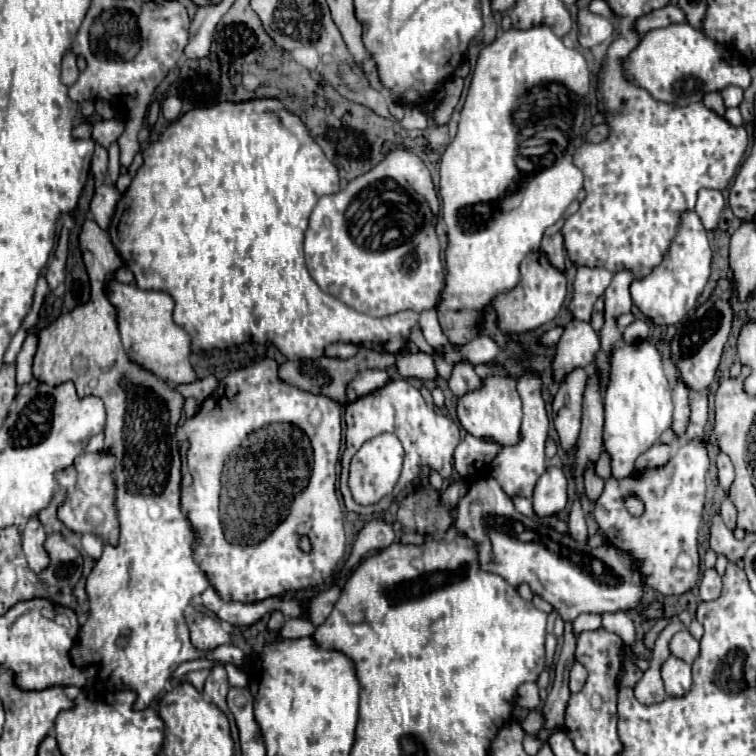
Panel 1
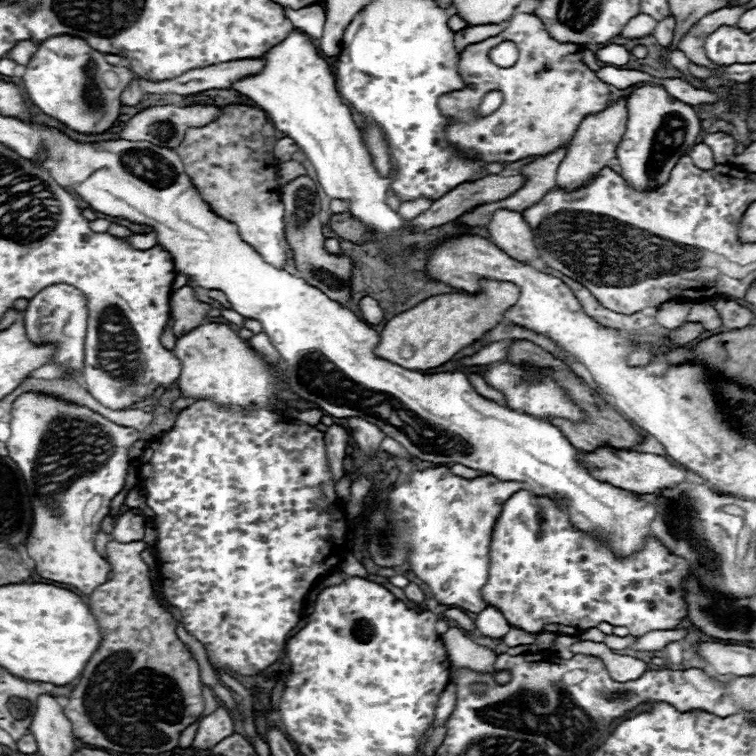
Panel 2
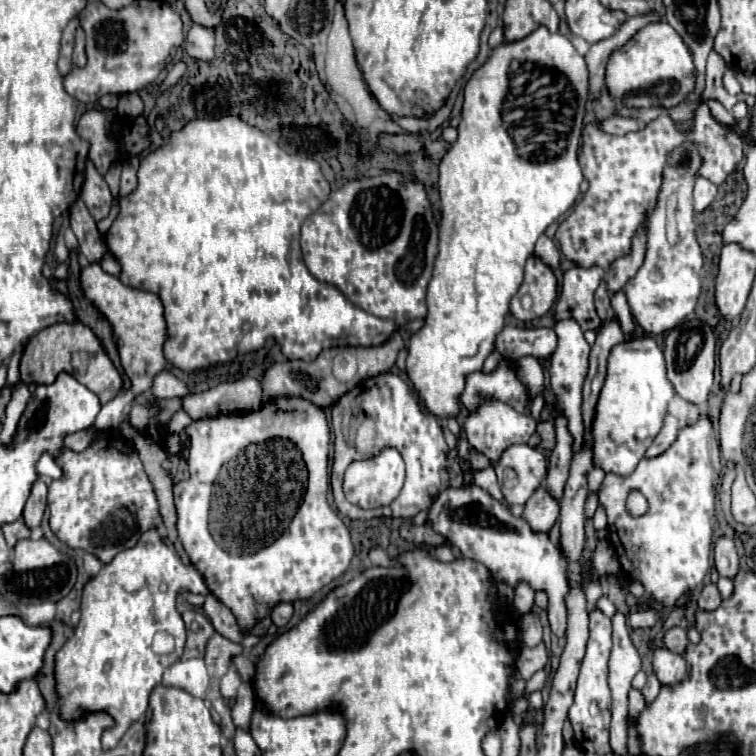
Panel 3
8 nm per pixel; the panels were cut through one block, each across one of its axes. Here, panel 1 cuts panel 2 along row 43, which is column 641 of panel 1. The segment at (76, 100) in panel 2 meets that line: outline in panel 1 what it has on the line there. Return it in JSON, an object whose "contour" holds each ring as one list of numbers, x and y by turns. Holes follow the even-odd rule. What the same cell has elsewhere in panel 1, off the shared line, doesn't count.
{"contour":[[688,22,670,24,666,28,650,30,642,36,636,50,626,60,626,78,646,88,656,100,674,102,688,106,702,102,708,92,722,92,726,86,750,86,750,74,746,66,732,66,726,58,726,48,702,30,690,26]]}

